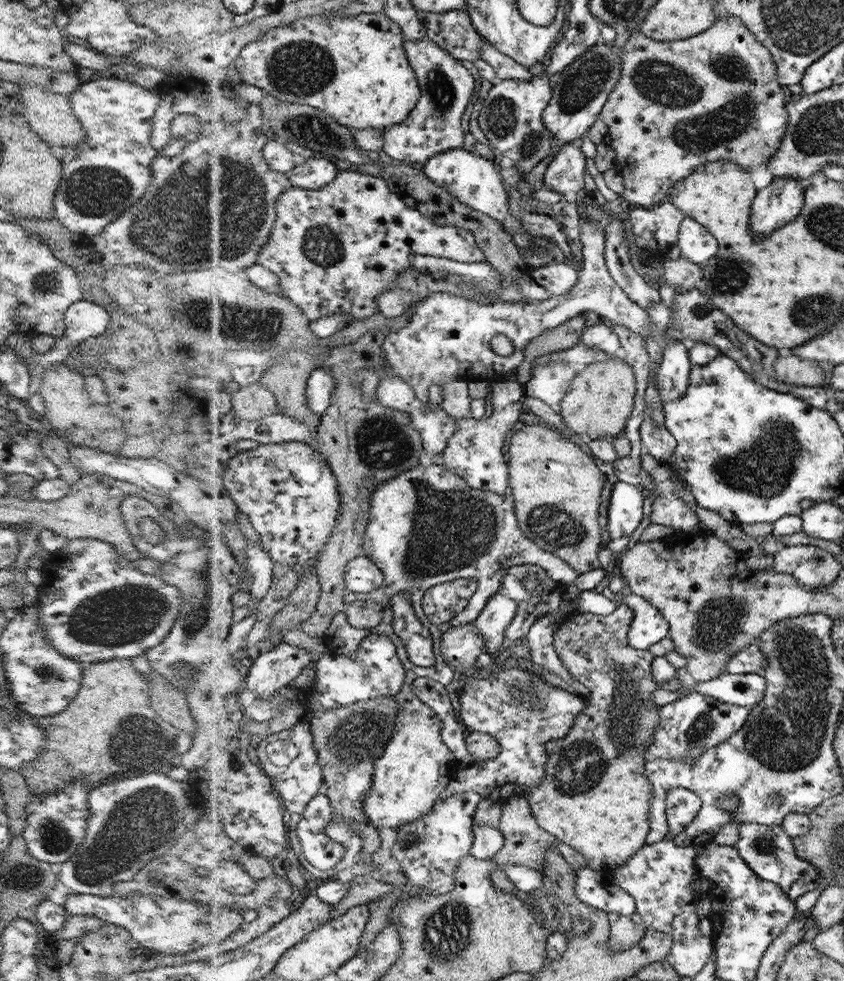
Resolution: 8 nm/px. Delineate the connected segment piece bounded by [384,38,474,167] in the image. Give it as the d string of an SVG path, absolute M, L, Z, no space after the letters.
M430 38L405 41L410 62L417 70L423 95L417 109L400 124L386 130L384 152L394 159L423 167L431 158L448 150L462 148L462 114L474 94L474 76L459 60Z

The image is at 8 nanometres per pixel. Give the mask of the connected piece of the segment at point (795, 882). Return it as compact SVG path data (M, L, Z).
M743 823L739 829L739 840L735 847L741 852L748 864L756 871L758 878L777 883L789 898L795 901L802 894L817 888L820 880L820 871L812 863L800 858L793 837L786 834L781 826L760 826L757 823Z

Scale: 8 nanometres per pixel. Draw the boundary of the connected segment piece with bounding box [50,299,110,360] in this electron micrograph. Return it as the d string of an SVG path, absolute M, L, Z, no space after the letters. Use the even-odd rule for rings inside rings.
M88 300L74 302L68 308L65 320L66 338L58 342L56 350L52 350L52 356L58 356L64 360L68 356L68 350L81 342L86 343L92 336L102 335L106 331L108 322L110 322L109 310L98 306ZM60 348L60 352L58 352ZM58 352L58 354L54 354Z

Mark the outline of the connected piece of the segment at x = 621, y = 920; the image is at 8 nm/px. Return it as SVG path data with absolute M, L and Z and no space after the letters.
M608 912L610 920L609 949L614 952L629 949L645 936L645 928L636 925L631 916Z

